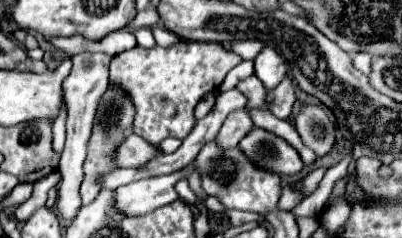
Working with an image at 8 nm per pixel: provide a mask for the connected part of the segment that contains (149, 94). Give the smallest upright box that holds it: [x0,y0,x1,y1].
[110,40,242,144]

